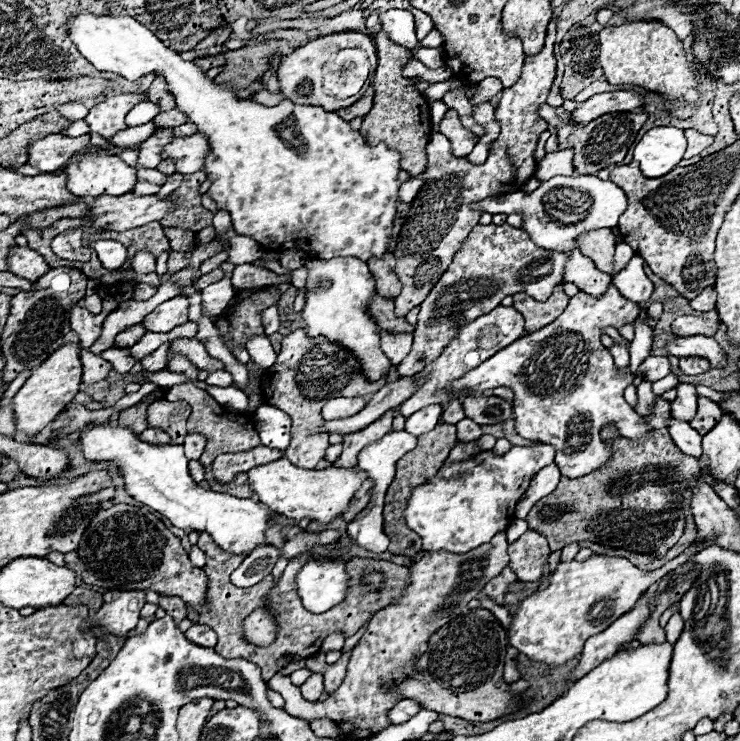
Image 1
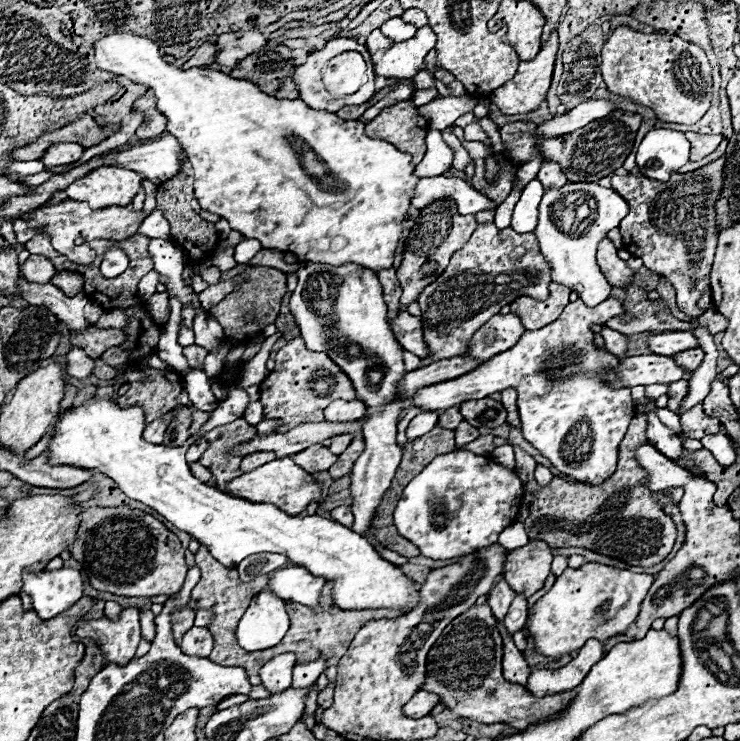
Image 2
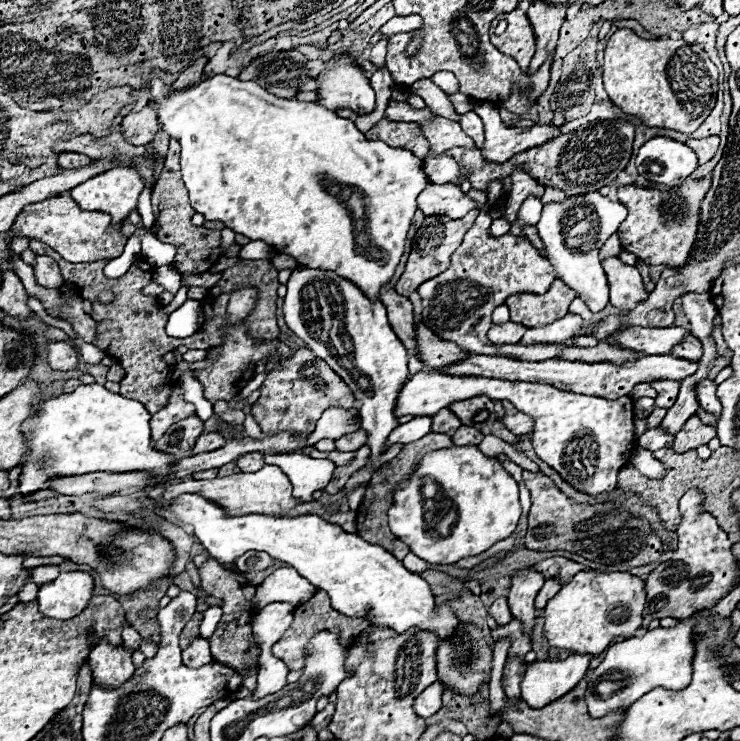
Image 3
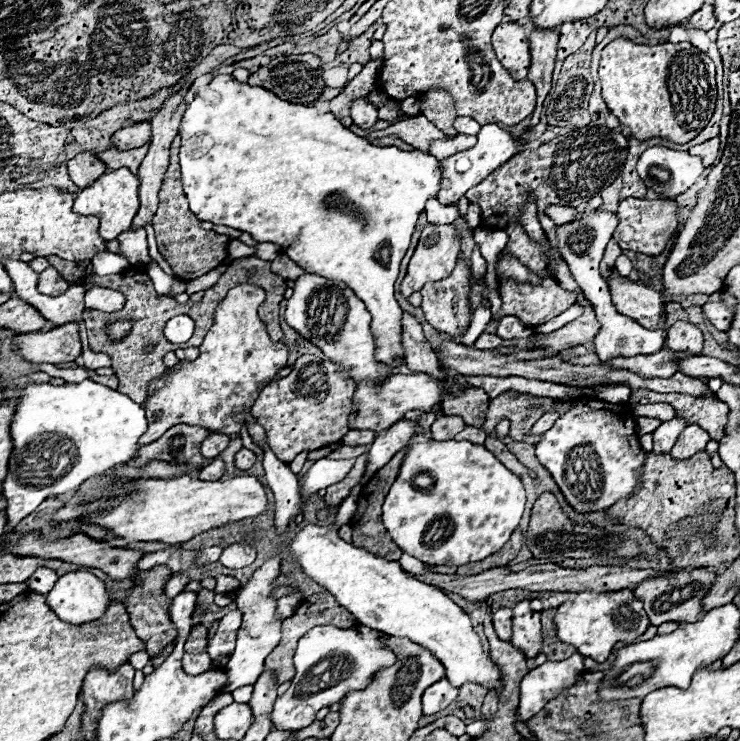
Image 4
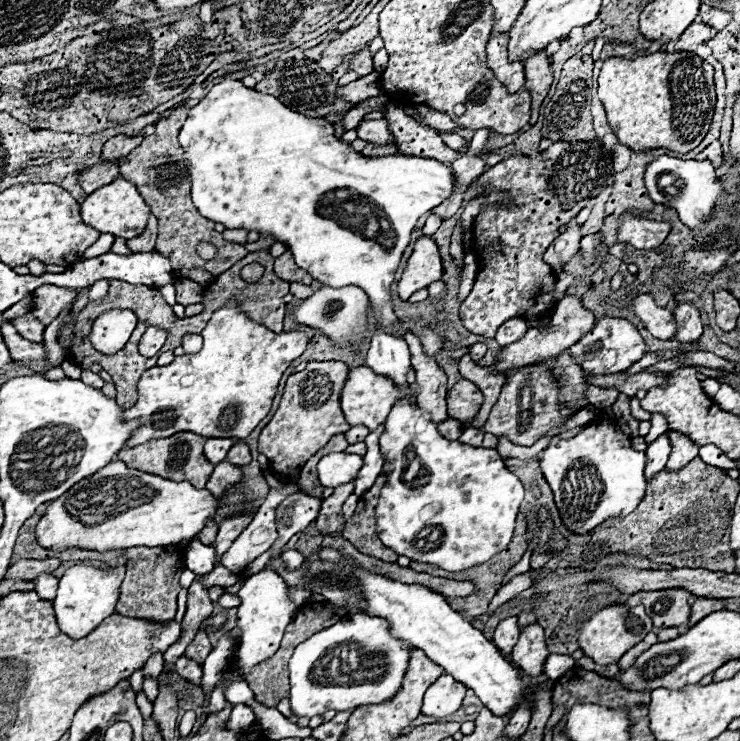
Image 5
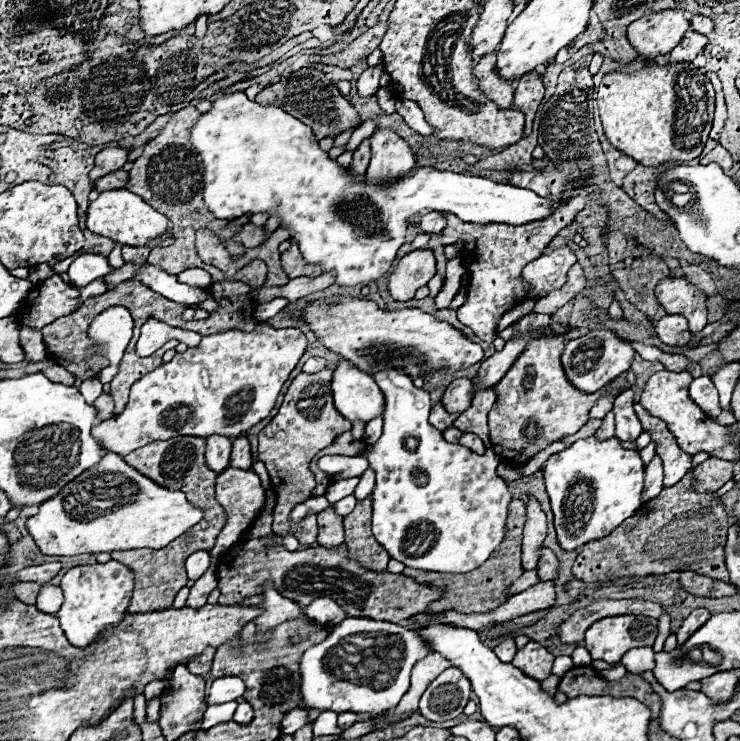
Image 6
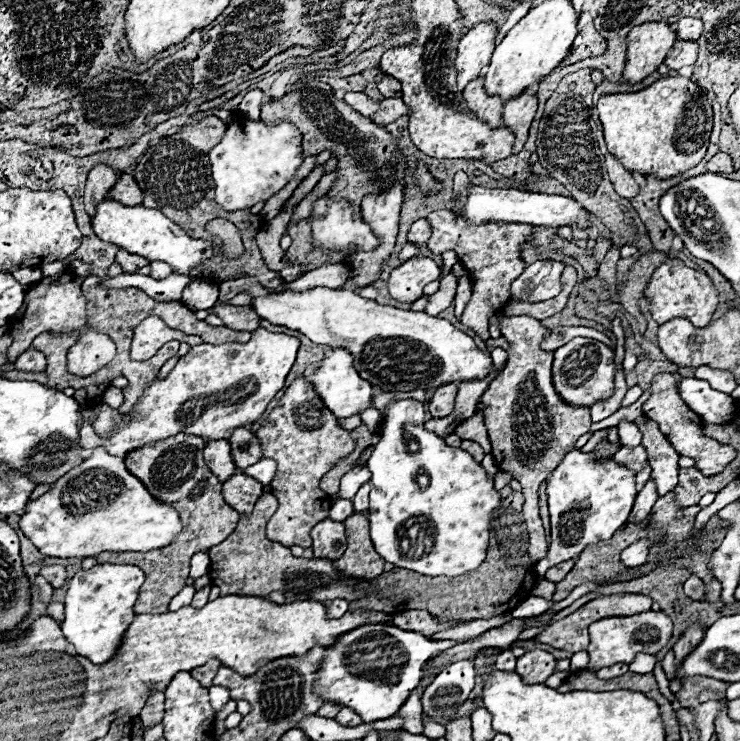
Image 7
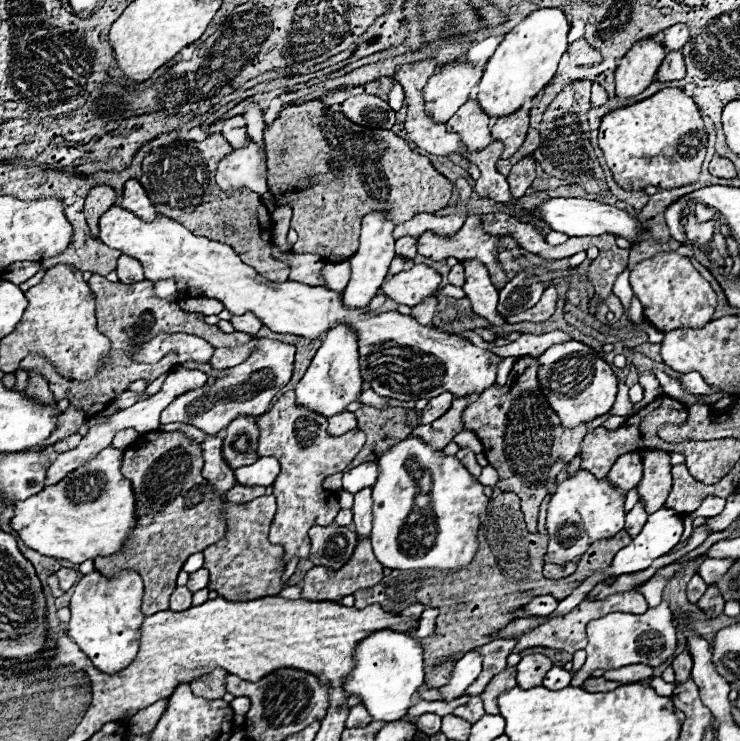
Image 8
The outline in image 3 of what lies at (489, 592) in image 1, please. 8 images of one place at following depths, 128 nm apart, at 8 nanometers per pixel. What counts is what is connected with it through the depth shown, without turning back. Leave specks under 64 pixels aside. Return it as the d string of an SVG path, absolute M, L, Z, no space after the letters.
M498 598L490 606L490 616L494 616L494 620L498 622L498 626L504 626L504 624L510 624L512 622L512 614L510 614L510 608L508 608L506 598Z

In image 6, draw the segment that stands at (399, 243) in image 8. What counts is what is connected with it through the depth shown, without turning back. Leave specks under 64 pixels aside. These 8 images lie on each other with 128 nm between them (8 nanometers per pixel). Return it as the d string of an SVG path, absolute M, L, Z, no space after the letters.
M430 212L422 216L420 234L438 234L444 230L444 226L446 226L446 218L442 216L442 212Z

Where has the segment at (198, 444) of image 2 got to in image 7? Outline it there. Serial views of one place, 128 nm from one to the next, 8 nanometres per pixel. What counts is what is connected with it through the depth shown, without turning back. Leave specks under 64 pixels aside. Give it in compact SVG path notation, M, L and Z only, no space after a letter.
M226 439L206 442L204 460L208 464L208 468L212 470L212 474L220 482L228 480L228 476L232 476L232 472L236 472L236 466L234 466L232 456L230 456L230 444Z

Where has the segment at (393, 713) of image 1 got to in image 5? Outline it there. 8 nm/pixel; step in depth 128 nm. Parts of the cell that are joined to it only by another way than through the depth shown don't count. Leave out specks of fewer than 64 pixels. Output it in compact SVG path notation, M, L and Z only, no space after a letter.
M444 674L440 680L436 680L424 694L424 704L422 704L422 714L434 716L434 718L444 718L454 714L464 700L468 688L460 684L458 680L452 680L452 676Z

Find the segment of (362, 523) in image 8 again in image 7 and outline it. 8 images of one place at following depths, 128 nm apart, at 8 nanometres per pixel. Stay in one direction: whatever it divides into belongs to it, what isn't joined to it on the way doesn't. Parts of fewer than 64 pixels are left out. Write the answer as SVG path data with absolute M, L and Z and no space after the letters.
M364 484L356 496L352 498L352 504L354 504L354 510L356 512L366 512L368 510L368 492L370 492L370 484Z

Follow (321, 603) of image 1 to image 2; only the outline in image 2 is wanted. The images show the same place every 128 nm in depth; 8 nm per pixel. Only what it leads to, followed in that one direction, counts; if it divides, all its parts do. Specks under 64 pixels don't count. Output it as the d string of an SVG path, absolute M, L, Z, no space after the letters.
M288 566L288 568L276 570L270 576L270 582L266 584L266 588L270 592L276 592L276 596L280 596L284 602L294 600L298 604L316 608L320 590L324 584L326 584L324 578L316 578L300 566Z

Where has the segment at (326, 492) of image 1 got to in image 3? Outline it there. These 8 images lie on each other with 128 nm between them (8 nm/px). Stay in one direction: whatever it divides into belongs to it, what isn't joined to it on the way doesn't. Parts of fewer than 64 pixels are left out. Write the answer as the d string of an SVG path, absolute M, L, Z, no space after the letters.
M264 464L258 472L238 472L232 476L222 476L212 480L186 478L180 484L174 484L172 488L164 488L162 502L170 504L172 500L176 500L176 496L184 492L198 492L200 496L208 496L208 500L216 500L216 504L220 504L228 512L228 516L246 516L248 512L280 516L298 504L298 500L292 496L292 486L288 476L278 466L268 466L268 464Z

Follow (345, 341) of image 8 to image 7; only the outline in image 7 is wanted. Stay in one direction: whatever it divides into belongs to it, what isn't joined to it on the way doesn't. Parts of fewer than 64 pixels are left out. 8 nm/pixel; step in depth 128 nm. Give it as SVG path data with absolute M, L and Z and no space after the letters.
M330 348L330 356L320 360L316 372L304 378L312 384L316 394L322 398L326 408L336 418L348 418L368 406L372 406L372 386L360 378L360 374L354 370L352 362L354 362L354 356L346 348Z

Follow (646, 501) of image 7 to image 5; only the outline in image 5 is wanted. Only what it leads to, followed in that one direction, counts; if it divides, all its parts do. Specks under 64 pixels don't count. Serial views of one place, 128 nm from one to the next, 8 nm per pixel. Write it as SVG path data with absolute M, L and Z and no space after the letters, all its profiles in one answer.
M662 434L656 442L652 442L646 450L648 462L646 462L646 478L652 480L656 474L660 474L666 468L668 456L670 456L670 442L668 436Z

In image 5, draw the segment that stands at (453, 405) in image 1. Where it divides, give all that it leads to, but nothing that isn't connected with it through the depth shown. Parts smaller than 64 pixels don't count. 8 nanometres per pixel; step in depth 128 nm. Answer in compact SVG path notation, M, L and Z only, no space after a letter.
M444 420L438 424L438 432L444 436L444 438L450 438L450 440L458 440L460 438L460 432L464 430L464 424L460 420Z

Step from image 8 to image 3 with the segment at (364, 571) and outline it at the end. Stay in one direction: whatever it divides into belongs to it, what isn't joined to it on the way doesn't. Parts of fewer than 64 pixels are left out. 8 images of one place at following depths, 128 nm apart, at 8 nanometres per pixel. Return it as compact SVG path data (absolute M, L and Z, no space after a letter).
M430 432L430 434L426 434L424 438L420 438L420 440L412 442L412 444L408 444L408 446L404 446L404 448L400 450L400 454L398 454L394 460L390 460L382 470L378 470L378 472L372 476L372 480L370 480L370 484L368 484L368 492L366 492L366 496L364 496L364 504L360 504L360 508L358 508L358 512L356 512L356 514L358 514L358 534L360 534L364 540L368 540L368 542L372 542L372 544L380 544L384 550L392 552L398 560L402 560L402 558L410 552L410 548L408 548L404 542L400 542L396 536L392 536L392 532L390 532L390 528L388 528L386 512L388 512L388 508L390 508L392 494L394 494L394 490L400 486L400 482L404 482L404 480L416 470L418 460L420 460L426 452L430 452L430 450L440 450L440 448L450 448L450 446L452 446L452 438L450 438L450 436Z

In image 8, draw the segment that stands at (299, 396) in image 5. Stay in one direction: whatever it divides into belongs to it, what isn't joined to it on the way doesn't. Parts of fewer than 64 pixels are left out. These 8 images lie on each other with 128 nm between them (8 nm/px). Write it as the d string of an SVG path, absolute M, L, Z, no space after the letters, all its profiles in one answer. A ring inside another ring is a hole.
M294 390L282 394L276 404L256 420L260 428L258 438L258 456L278 458L282 472L274 482L274 496L278 500L278 510L270 526L270 542L284 548L284 564L294 556L308 558L310 538L308 530L312 526L330 526L334 524L336 514L340 512L338 496L322 488L326 476L346 470L350 460L360 452L366 442L366 434L352 430L342 436L328 436L328 420L316 412L302 410L294 402ZM296 428L296 436L294 436Z

